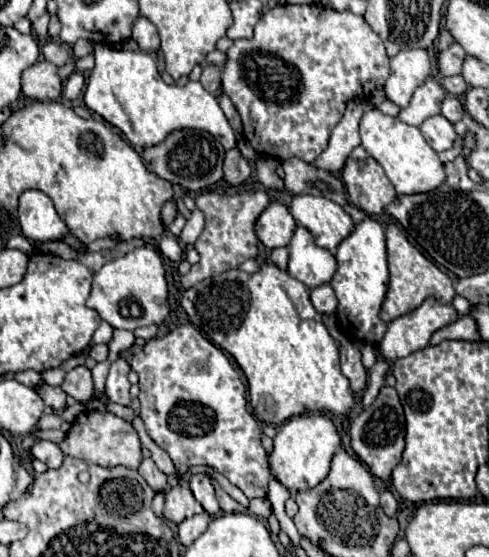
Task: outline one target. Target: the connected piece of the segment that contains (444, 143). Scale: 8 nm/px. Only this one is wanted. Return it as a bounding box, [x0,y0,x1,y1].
[419,114,455,152]

